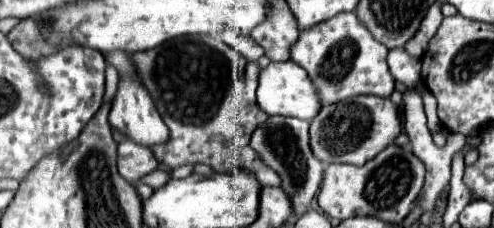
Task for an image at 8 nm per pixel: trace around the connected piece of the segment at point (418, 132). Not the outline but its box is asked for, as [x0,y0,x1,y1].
[403,91,465,211]

